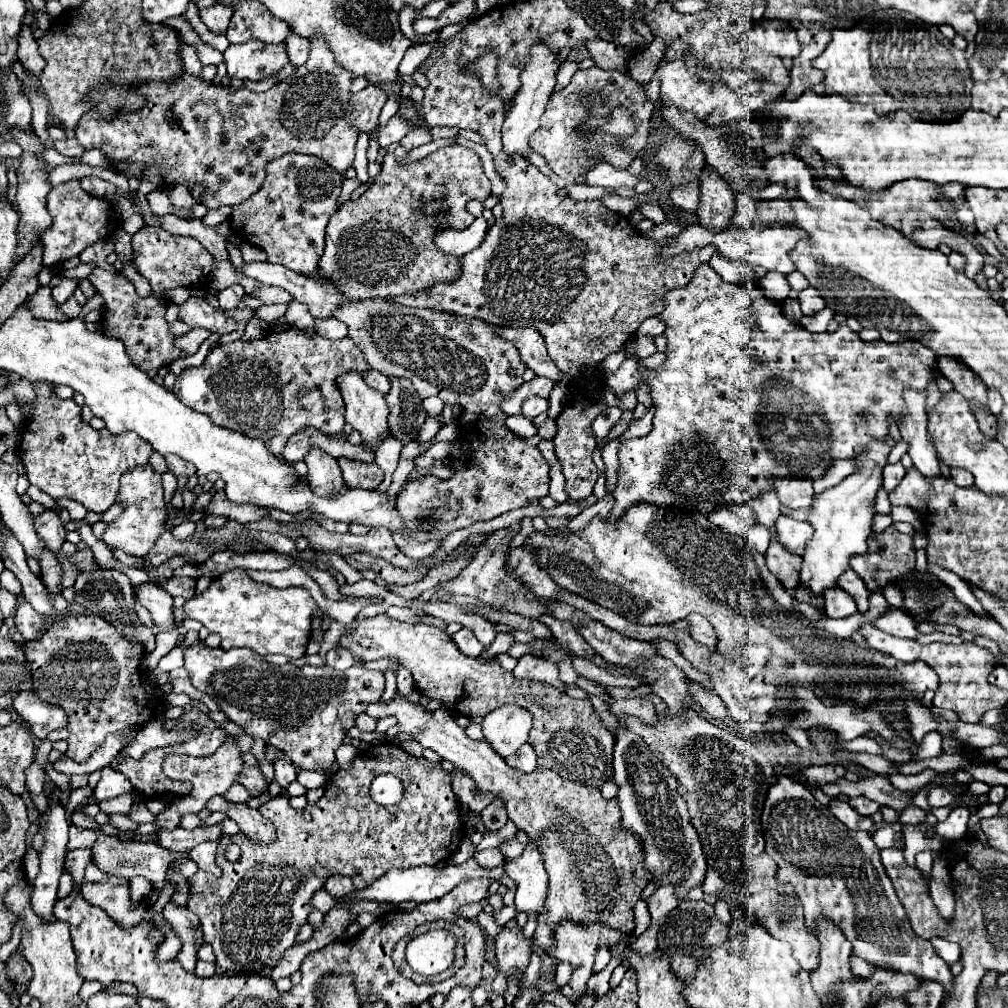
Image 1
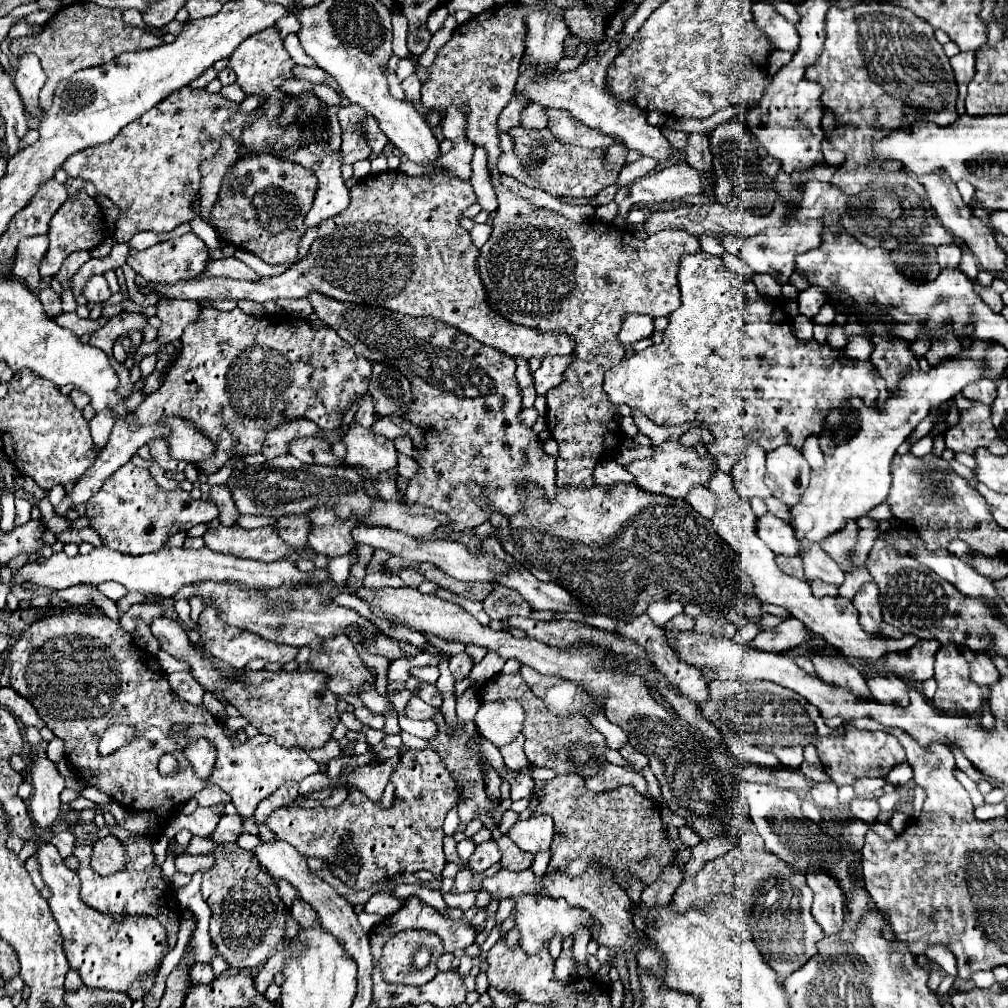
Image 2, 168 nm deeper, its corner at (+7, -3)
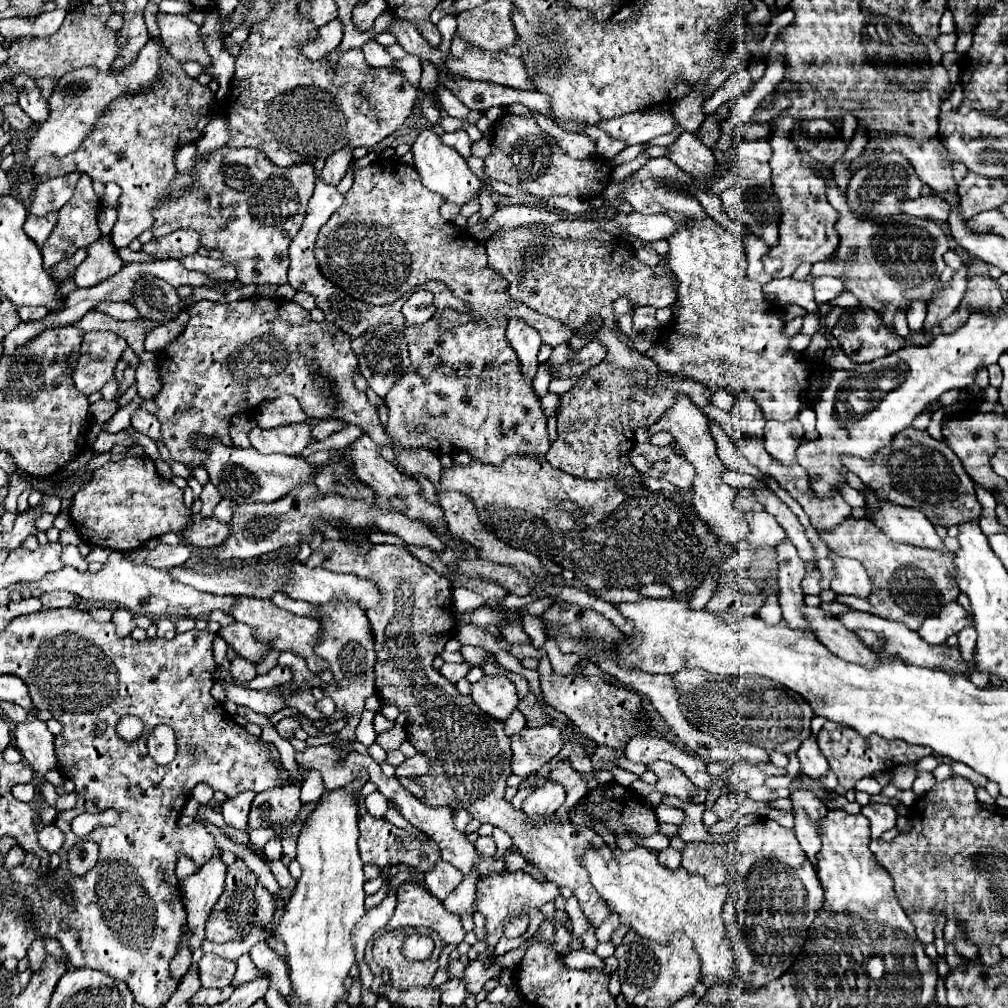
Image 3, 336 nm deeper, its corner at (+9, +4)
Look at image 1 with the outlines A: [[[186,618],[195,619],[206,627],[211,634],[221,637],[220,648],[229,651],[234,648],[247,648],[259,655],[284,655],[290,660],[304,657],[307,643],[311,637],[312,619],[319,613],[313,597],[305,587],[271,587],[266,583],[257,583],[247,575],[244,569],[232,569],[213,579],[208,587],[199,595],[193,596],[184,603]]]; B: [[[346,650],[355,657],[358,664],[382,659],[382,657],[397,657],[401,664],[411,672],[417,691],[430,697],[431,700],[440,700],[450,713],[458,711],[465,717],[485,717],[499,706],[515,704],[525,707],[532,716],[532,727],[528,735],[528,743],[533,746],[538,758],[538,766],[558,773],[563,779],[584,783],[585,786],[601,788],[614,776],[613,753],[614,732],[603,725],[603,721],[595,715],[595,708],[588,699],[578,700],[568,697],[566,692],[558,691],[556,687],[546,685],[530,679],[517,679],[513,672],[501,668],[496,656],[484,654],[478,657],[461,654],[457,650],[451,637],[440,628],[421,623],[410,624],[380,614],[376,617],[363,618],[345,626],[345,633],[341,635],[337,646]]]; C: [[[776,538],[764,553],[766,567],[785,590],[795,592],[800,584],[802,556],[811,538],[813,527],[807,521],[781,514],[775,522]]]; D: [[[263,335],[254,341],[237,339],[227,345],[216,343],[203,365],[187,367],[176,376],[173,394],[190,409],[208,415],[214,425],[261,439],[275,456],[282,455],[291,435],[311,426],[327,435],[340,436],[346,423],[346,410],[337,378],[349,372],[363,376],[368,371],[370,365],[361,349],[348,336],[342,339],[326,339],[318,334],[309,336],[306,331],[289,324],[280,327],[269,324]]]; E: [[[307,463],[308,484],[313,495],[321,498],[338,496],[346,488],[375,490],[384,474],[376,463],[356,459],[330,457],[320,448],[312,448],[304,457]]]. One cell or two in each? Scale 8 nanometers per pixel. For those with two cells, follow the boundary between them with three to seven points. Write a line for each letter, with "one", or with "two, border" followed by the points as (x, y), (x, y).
A: one
B: one
C: two, border (775, 538), (790, 552), (801, 556)
D: one
E: two, border (336, 459), (341, 478), (348, 487)

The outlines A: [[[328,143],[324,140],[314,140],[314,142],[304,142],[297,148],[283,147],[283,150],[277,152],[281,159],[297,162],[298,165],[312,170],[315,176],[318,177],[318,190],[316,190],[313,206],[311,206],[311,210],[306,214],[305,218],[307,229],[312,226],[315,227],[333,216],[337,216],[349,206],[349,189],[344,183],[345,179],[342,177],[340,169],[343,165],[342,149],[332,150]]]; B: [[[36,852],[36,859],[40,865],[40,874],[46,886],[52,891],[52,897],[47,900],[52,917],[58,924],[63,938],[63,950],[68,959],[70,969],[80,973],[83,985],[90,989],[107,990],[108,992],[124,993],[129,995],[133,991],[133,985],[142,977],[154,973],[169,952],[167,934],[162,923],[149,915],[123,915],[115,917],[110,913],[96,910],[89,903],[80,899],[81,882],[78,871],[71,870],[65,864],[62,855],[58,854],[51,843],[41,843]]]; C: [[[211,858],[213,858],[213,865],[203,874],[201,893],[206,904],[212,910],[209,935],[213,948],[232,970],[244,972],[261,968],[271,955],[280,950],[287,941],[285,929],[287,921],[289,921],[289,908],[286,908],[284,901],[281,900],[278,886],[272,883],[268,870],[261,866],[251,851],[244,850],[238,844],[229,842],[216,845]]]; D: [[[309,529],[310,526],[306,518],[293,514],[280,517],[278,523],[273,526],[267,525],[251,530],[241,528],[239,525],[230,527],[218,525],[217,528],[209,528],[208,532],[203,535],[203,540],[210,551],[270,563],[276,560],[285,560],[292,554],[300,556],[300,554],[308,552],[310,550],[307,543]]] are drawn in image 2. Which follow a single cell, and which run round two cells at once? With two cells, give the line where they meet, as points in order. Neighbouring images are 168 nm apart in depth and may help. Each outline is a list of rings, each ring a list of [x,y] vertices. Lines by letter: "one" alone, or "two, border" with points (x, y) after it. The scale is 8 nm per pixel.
A: one
B: one
C: one
D: two, border (275, 524), (281, 536), (288, 542), (297, 546), (305, 546), (307, 543)

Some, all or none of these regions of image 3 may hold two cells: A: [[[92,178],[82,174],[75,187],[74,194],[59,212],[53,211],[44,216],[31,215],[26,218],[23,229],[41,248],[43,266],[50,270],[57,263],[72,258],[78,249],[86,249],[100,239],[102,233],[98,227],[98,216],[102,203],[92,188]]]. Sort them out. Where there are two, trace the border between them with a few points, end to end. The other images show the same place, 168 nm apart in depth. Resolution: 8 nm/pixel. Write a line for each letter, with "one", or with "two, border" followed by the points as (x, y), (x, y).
A: two, border (59, 212), (56, 222), (41, 248)

